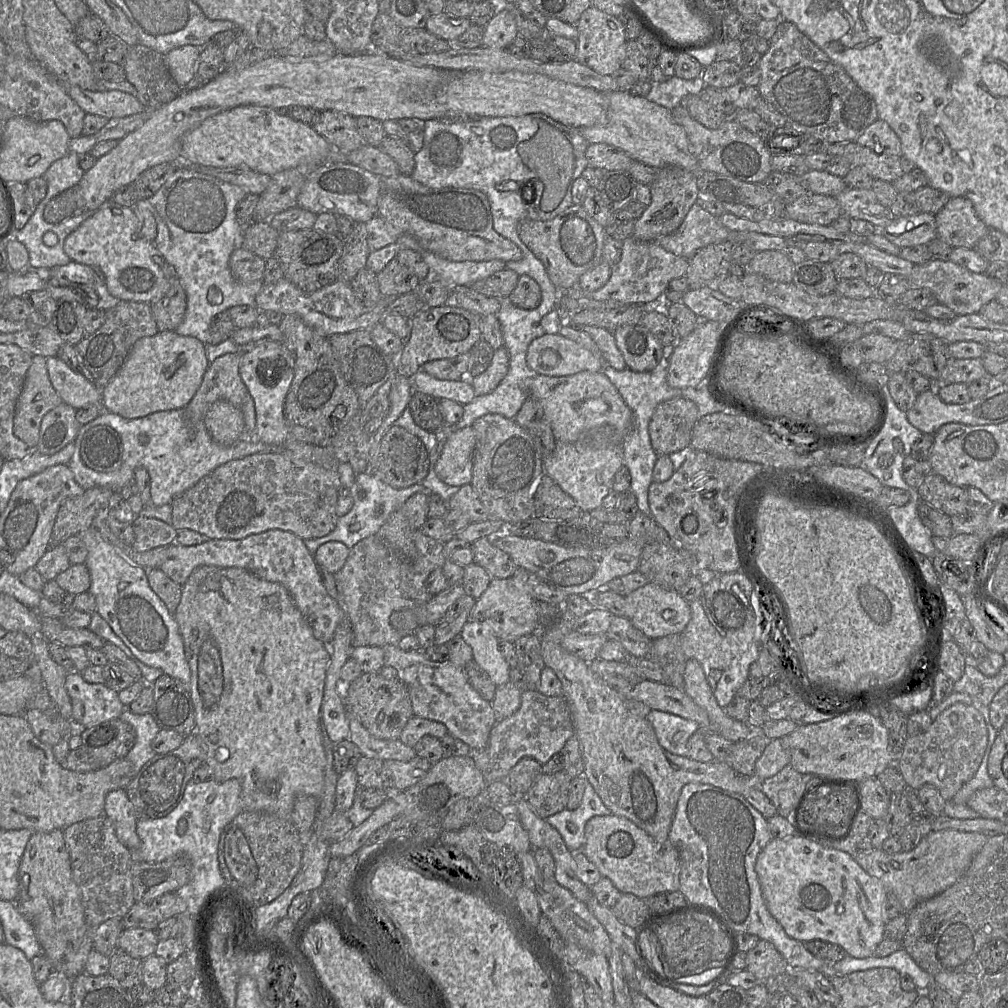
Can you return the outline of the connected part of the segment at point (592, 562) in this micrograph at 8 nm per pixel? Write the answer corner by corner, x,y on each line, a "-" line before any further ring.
641,511
627,522
627,538
618,543
599,548
566,548
538,539
512,535
508,530
488,536
491,544
507,553
518,568
537,576
548,586
568,595
593,595
606,588
609,581
637,571
643,548
650,541
654,521

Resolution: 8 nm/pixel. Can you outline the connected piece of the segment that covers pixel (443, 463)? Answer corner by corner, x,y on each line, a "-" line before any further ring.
472,426
452,433
435,465
438,478
450,486
461,487
470,484
475,447
476,440

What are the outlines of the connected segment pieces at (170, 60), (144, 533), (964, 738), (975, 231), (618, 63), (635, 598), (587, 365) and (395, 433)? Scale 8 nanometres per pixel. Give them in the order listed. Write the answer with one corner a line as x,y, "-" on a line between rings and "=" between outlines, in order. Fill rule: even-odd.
185,45
163,54
165,64
181,88
188,87
194,78
195,64
200,56
200,47
=
135,517
132,523
135,540
134,550
145,552
175,542
178,531
171,525
156,518
=
955,703
945,709
932,721
929,729
906,739
901,753
897,756
896,766
902,774
909,790
917,791
925,784
935,786
945,801
952,801
956,793
977,772
988,741
988,731
982,714
972,705
=
964,197
951,198
935,218
937,238
952,248
971,249
989,230
977,216
972,202
=
593,5
586,9
578,22
577,53
575,59
601,75
612,75
623,65
626,56
627,38
618,17
609,15
=
648,583
627,596
626,616
632,625
650,639
657,639
671,634
681,634
691,618
689,603
675,590
=
544,334
534,339
528,346
526,362
535,374
555,377
582,371
600,372
604,368
604,363
589,350
560,334
=
391,426
380,443
373,475
395,489
421,484
429,470
423,442
399,426

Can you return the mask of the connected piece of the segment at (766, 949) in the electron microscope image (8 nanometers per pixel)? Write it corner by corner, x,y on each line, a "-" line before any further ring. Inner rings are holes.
760,939
758,944
746,952
746,970
760,979
775,978
787,971
789,965
781,953
767,940

